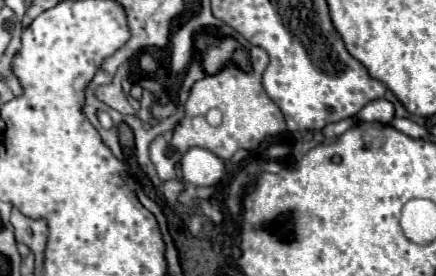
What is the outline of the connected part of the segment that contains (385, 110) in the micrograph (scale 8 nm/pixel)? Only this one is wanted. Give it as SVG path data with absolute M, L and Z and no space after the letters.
M376 99L368 103L358 115L358 121L380 121L380 123L392 123L394 119L394 105L386 99Z

